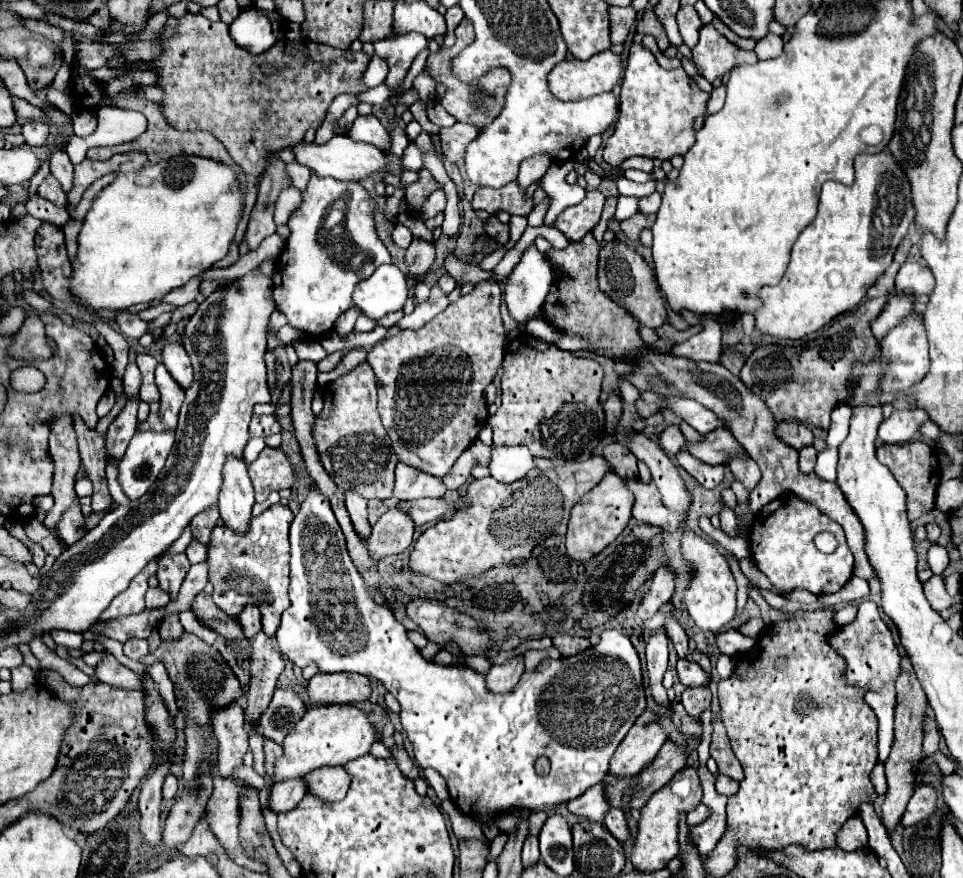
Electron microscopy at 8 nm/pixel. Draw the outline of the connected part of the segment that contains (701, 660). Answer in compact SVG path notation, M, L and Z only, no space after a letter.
M667 615L665 619L666 629L670 633L671 640L680 658L686 659L690 662L696 662L706 670L706 672L711 673L711 664L709 657L702 652L696 650L690 650L688 647L688 638L685 635L682 627L671 617Z

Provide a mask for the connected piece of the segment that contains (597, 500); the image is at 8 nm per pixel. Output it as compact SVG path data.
M606 474L598 486L586 492L580 502L572 508L568 532L566 532L566 552L576 562L586 562L610 546L632 518L632 492L626 488L624 480L616 474Z

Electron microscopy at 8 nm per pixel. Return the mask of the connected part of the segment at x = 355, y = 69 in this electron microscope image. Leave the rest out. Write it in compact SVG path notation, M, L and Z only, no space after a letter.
M186 12L182 18L178 18L178 26L172 36L166 34L164 26L150 42L162 46L162 54L150 60L150 64L158 76L156 86L164 92L160 106L168 124L180 132L196 130L214 134L224 144L232 160L254 178L264 172L268 158L280 154L280 150L288 146L302 142L306 130L318 130L326 118L328 106L336 96L366 92L366 86L362 84L362 74L370 62L366 52L338 50L310 40L280 40L268 52L252 56L246 50L236 48L224 22L210 22L202 14Z

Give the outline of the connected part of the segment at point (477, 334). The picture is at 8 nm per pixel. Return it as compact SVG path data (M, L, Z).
M484 280L444 312L436 314L418 330L396 330L370 348L368 362L378 378L378 412L392 440L398 462L414 466L426 474L442 478L450 472L458 456L478 438L480 428L488 422L488 404L484 390L492 384L506 350L506 334L500 318L502 290L496 282Z

